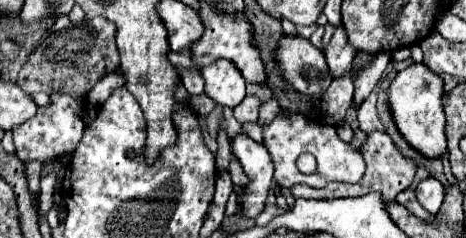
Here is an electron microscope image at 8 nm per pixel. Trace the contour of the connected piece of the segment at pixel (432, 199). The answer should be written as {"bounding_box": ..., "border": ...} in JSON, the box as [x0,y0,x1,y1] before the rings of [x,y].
{"bounding_box":[415,177,443,213],"border":[[[427,177],[417,185],[415,195],[429,213],[437,213],[443,203],[443,185],[435,177]]]}

